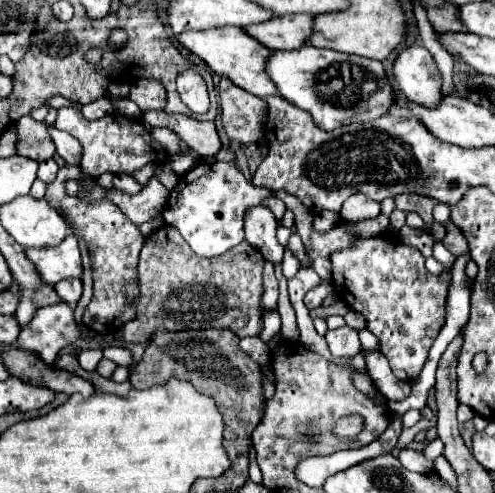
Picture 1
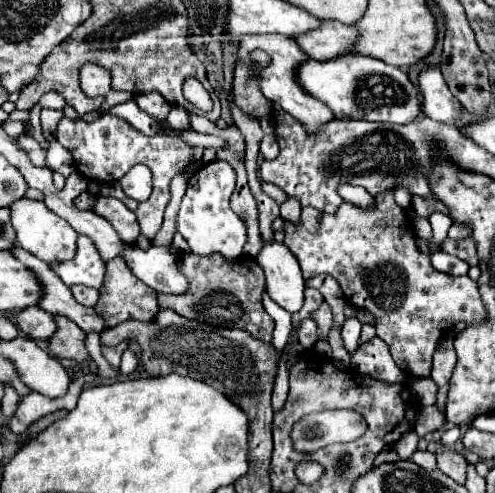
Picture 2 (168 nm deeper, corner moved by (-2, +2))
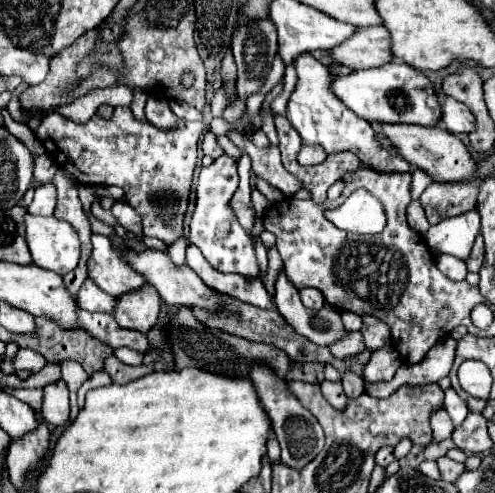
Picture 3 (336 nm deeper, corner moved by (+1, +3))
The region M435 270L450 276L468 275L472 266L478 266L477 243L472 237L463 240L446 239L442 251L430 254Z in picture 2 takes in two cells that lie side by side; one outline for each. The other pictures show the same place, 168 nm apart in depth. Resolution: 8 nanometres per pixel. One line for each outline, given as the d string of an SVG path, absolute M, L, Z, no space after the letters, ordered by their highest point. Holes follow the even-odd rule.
M472 237L463 240L446 239L442 246L442 251L446 254L457 256L457 258L467 262L470 267L478 266L479 257L477 253L477 243Z
M440 251L430 254L430 258L433 268L441 273L449 274L450 276L468 275L469 264L457 258L457 256Z

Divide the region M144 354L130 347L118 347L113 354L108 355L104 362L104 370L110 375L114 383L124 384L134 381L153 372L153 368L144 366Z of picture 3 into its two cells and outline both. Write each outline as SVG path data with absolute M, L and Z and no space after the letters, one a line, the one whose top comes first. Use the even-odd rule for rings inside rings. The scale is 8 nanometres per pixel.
M118 347L113 350L116 358L126 364L126 366L143 366L144 354L141 351L130 349L130 347Z
M110 354L106 357L104 368L110 375L114 383L124 384L134 381L144 375L149 375L153 372L153 368L149 366L126 366L116 355Z

